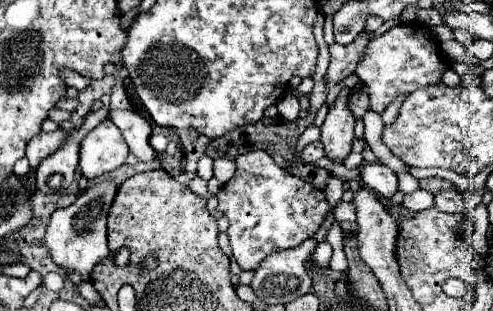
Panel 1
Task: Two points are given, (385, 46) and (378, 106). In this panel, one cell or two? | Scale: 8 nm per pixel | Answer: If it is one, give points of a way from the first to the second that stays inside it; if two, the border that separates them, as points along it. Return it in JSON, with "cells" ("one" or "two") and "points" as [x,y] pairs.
{"cells":"one","points":[[384,76]]}

